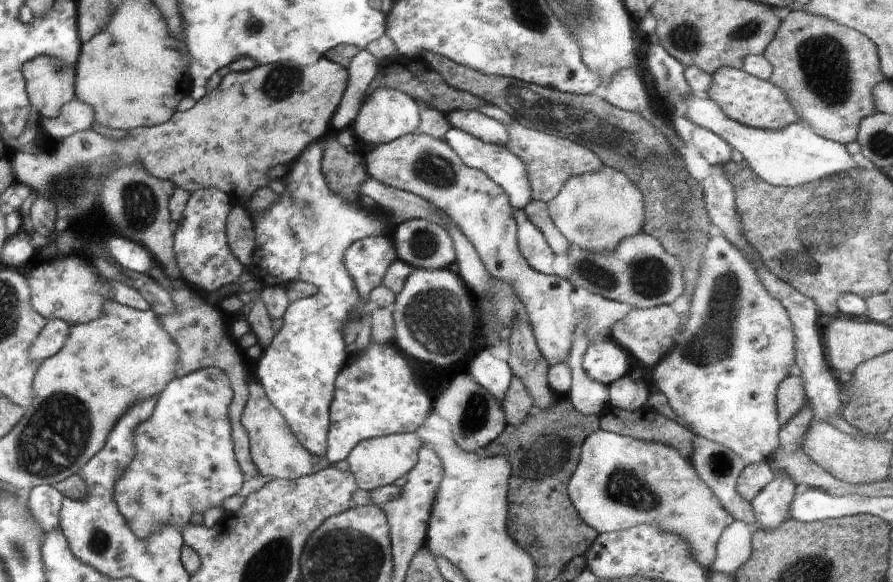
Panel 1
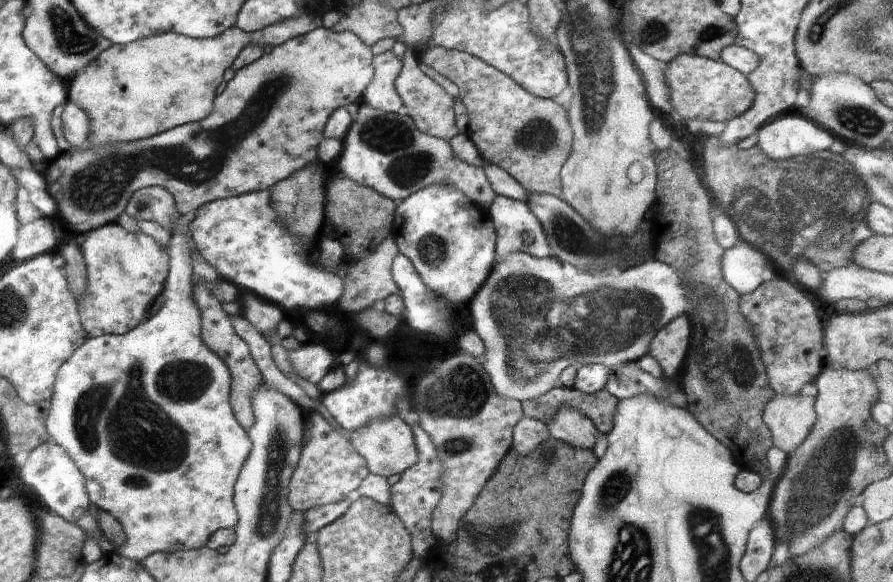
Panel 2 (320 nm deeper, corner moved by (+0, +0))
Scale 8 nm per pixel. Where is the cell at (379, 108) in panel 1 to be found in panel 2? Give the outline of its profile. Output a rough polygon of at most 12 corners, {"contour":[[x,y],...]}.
{"contour":[[373,55],[374,78],[361,101],[385,113],[403,111],[395,87],[403,58]]}

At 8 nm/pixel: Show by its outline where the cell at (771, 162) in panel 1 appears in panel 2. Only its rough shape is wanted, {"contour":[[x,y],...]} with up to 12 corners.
{"contour":[[787,113],[758,130],[771,159],[828,148],[834,138],[804,114]]}

